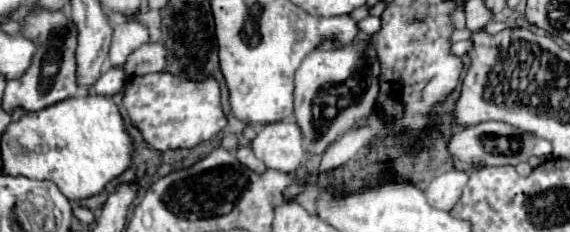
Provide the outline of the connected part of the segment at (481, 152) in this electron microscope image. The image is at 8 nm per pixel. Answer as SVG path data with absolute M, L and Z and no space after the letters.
M482 122L470 128L456 130L450 138L448 150L454 154L454 158L474 166L516 166L520 162L526 162L530 156L550 154L552 146L548 144L548 140L542 140L532 132L524 132L506 122Z

